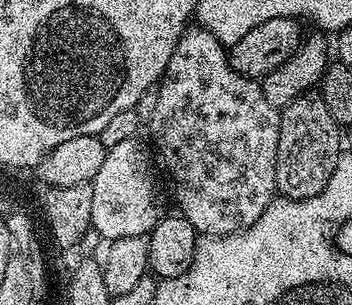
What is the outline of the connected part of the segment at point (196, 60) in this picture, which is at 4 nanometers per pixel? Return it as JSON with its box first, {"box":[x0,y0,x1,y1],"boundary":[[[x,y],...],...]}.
{"box":[146,27,280,237],"boundary":[[[201,27],[192,28],[185,28],[178,47],[174,47],[174,55],[170,55],[170,63],[154,93],[156,102],[152,105],[152,118],[149,121],[147,118],[146,129],[152,132],[150,145],[159,164],[160,161],[164,164],[172,180],[179,216],[185,217],[197,234],[225,237],[249,229],[277,196],[280,109],[266,99],[259,80],[234,71],[228,61],[228,49],[213,33]]]}

